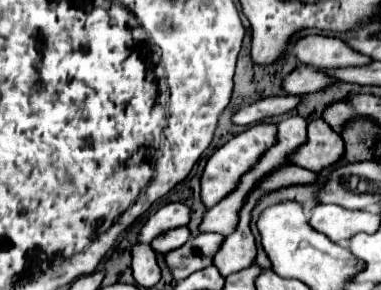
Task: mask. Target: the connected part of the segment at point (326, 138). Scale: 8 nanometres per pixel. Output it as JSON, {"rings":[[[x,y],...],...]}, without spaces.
{"rings":[[[319,117],[309,121],[307,141],[305,145],[301,145],[301,149],[295,149],[289,155],[289,163],[317,173],[323,167],[333,165],[341,155],[343,155],[343,139],[329,127],[329,123],[325,123]]]}

